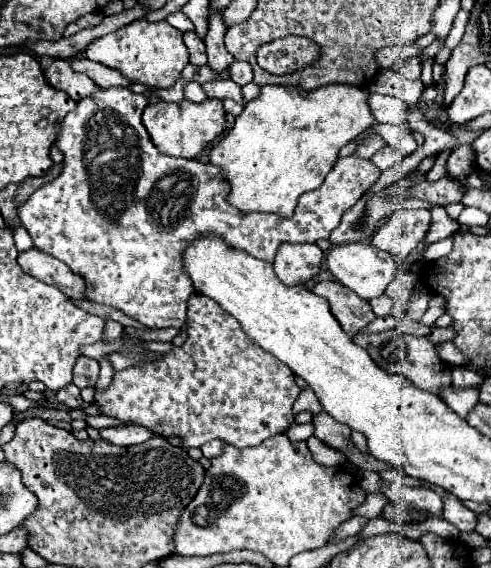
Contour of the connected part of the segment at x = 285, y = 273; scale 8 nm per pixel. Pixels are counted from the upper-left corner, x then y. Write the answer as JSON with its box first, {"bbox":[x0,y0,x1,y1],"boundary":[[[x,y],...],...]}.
{"bbox":[273,243,323,285],"boundary":[[[283,243],[277,249],[273,267],[285,285],[307,283],[319,273],[323,251],[317,243]]]}

